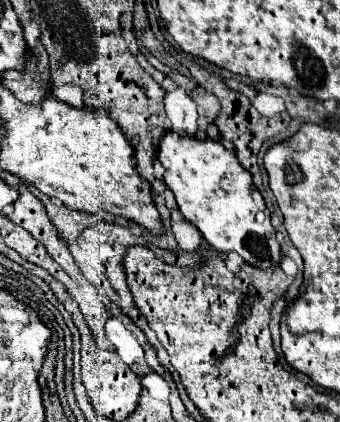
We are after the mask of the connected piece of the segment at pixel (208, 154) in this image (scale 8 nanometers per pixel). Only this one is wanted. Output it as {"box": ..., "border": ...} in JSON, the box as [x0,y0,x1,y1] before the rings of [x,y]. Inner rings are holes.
{"box":[158,131,282,269],"border":[[[168,131],[158,145],[158,161],[166,169],[164,183],[176,195],[180,213],[200,229],[214,249],[236,251],[246,263],[260,269],[280,263],[282,251],[270,225],[270,211],[232,149],[226,149],[218,139],[198,139]]]}

